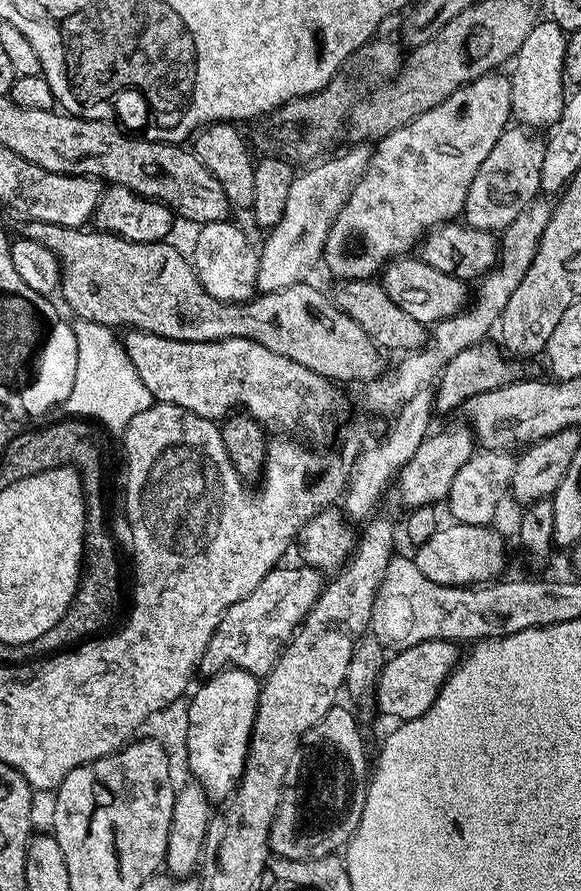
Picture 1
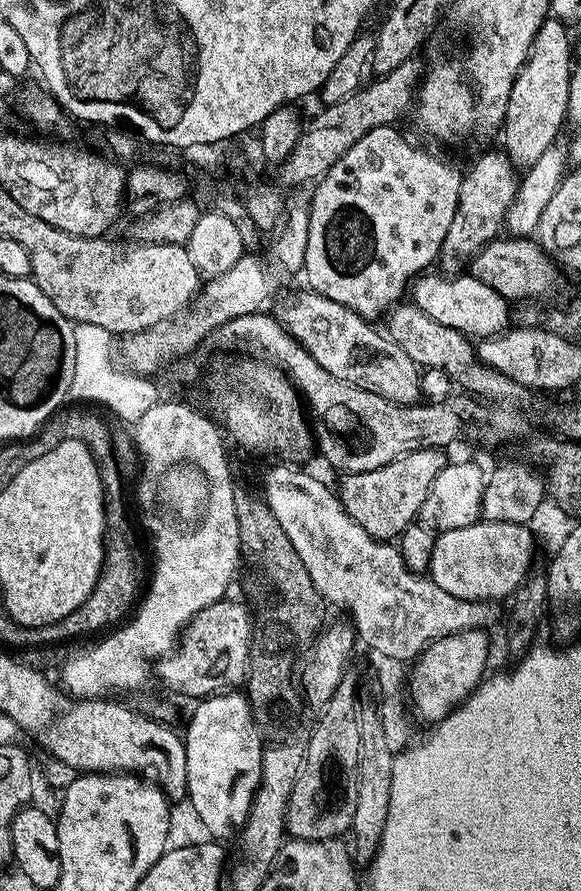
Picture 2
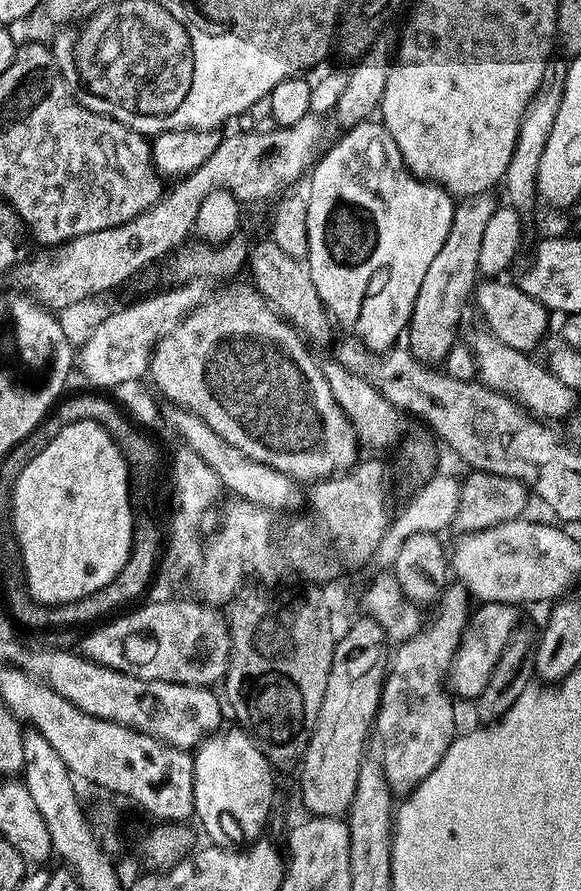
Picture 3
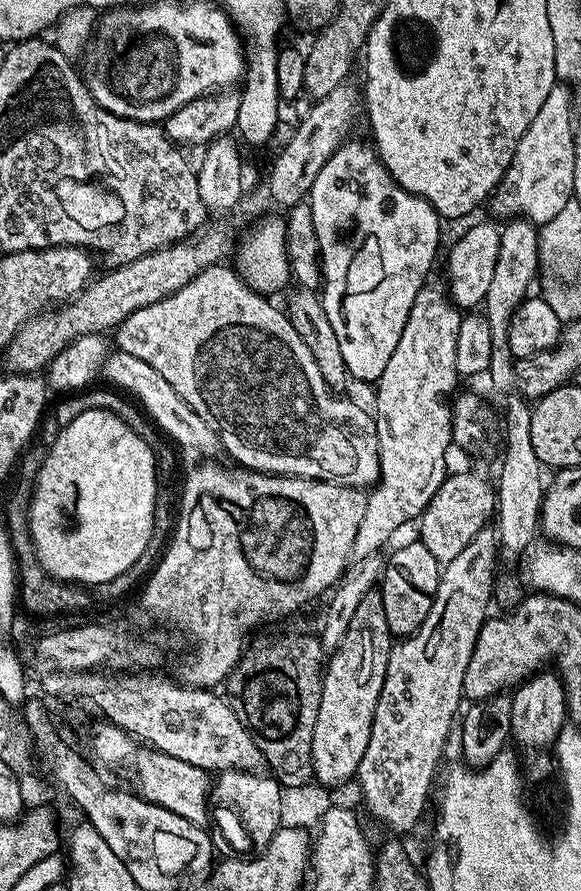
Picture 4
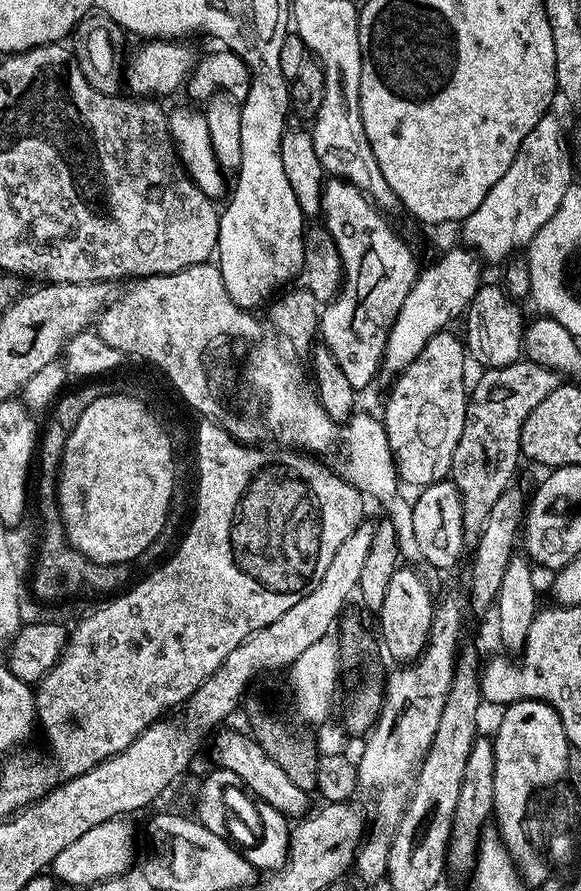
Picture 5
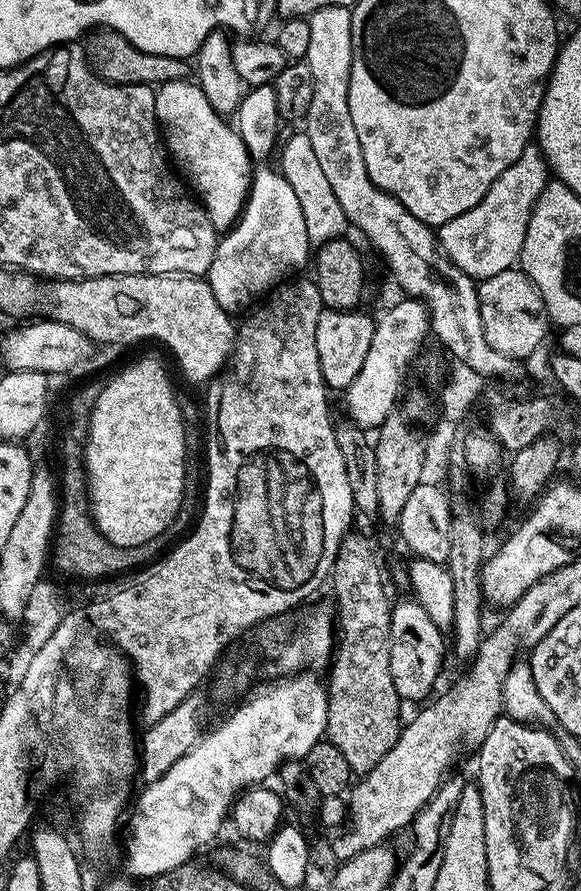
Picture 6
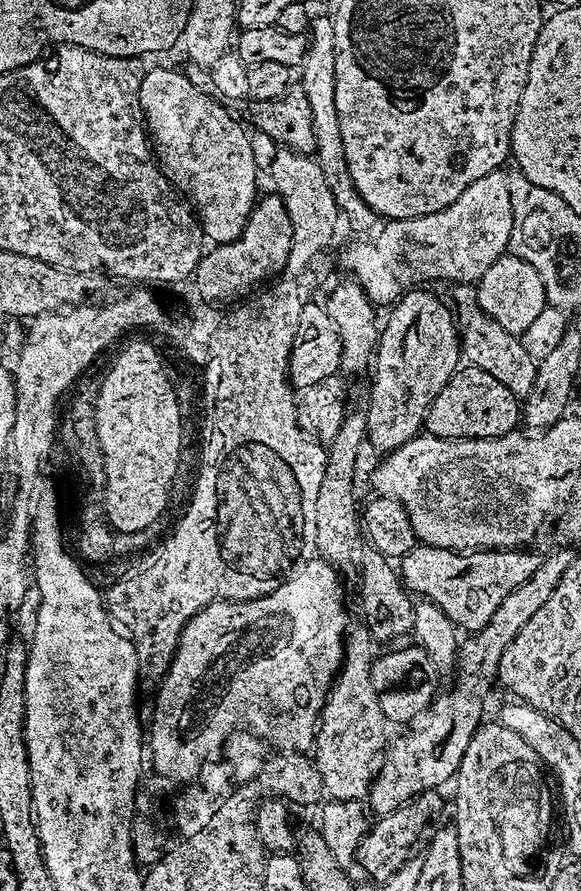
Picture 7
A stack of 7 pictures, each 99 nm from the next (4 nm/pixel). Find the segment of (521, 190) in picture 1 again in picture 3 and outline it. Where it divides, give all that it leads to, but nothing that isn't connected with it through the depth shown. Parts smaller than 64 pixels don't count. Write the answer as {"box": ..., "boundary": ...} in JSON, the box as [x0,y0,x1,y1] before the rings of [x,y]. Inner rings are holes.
{"box":[406,192,497,362],"boundary":[[[488,192],[463,197],[456,204],[454,218],[450,222],[450,234],[446,234],[442,250],[438,250],[434,262],[430,262],[430,267],[426,269],[406,329],[406,347],[416,359],[423,362],[443,362],[457,343],[456,327],[464,316],[464,307],[467,304],[469,307],[470,297],[478,283],[477,262],[482,234],[485,233],[486,222],[490,222],[490,214],[494,214],[497,206],[497,197]]]}

